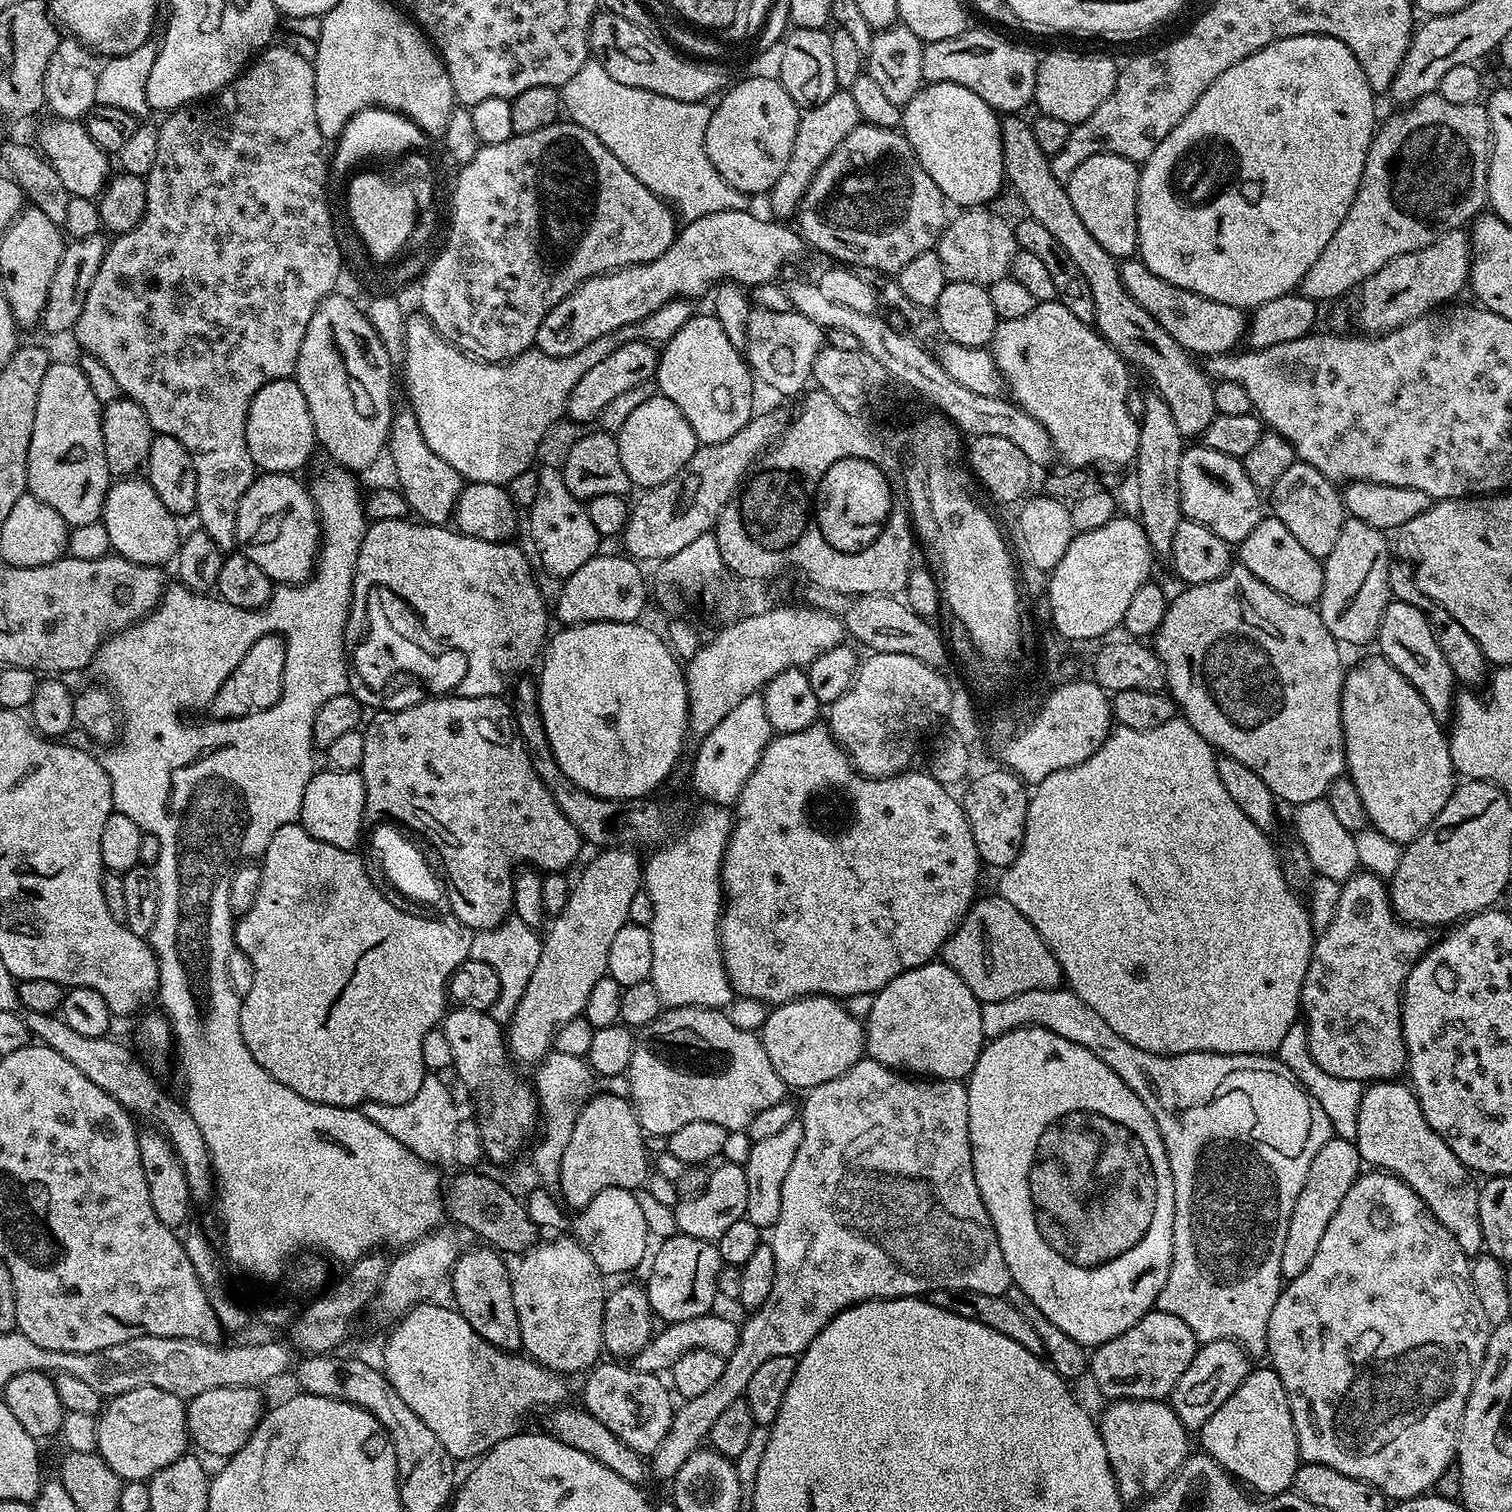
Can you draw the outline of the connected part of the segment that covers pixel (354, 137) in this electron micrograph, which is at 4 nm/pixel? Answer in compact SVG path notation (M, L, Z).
M367 108L351 116L344 131L335 141L336 153L331 153L330 168L333 173L351 173L367 165L364 164L367 160L392 160L395 156L404 156L407 152L422 147L424 143L424 131L410 118L391 112L389 108Z

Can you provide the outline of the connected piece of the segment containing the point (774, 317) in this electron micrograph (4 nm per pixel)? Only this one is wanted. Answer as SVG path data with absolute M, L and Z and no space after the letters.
M756 308L749 314L748 348L746 359L749 369L754 373L755 379L764 384L769 384L776 392L784 396L792 396L795 392L803 393L812 380L812 367L814 358L819 354L825 343L825 333L810 318L795 310L791 312L775 312L765 308Z

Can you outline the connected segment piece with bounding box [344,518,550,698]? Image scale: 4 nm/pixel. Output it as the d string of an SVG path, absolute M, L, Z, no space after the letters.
M408 518L369 523L356 563L352 605L344 631L345 641L355 642L363 636L364 627L370 618L368 595L375 584L381 584L392 592L408 592L408 600L420 611L425 630L444 640L440 642L447 647L457 648L466 654L466 678L462 678L458 689L459 695L466 698L503 697L523 673L520 671L536 655L536 659L541 655L549 635L549 605L548 608L544 605L544 596L532 577L532 568L516 542L482 542L482 538L463 536L448 526L413 522Z

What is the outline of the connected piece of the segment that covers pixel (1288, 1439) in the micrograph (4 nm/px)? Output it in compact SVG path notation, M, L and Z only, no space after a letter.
M1264 1366L1257 1372L1256 1369L1249 1371L1242 1386L1238 1386L1238 1390L1234 1390L1234 1394L1210 1414L1208 1421L1198 1430L1198 1436L1204 1447L1201 1449L1253 1493L1264 1498L1278 1496L1295 1485L1296 1472L1302 1463L1300 1447L1282 1378L1278 1378L1271 1366Z

